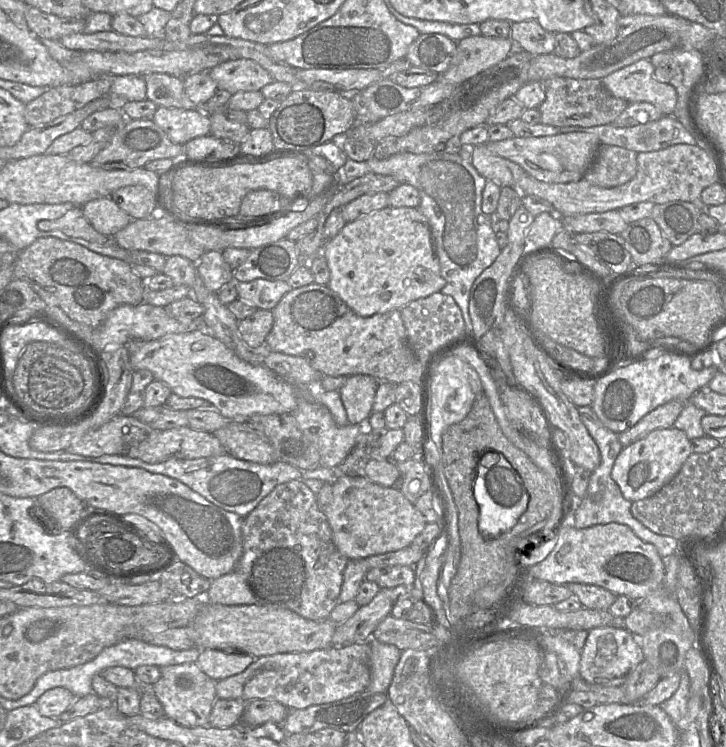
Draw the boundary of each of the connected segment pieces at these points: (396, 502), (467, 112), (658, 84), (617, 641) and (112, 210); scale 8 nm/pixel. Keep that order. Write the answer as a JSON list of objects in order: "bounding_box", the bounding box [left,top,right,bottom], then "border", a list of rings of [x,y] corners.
[{"bounding_box":[326,476,426,560],"border":[[[338,476],[332,484],[332,502],[326,517],[332,539],[348,560],[394,552],[408,547],[426,526],[426,520],[400,490],[383,487],[360,476]]]},{"bounding_box":[373,50,532,160],"border":[[[515,50],[504,60],[457,86],[448,98],[429,108],[428,118],[423,125],[404,136],[389,136],[376,142],[373,157],[382,160],[399,153],[459,154],[462,148],[461,134],[470,128],[486,124],[491,112],[507,98],[514,97],[517,91],[528,82],[531,58],[532,55],[528,52]]]},{"bounding_box":[601,59,677,115],"border":[[[640,59],[612,72],[601,81],[617,98],[624,99],[628,103],[649,102],[663,115],[673,115],[677,104],[676,89],[656,79],[650,59]]]},{"bounding_box":[578,625,644,686],"border":[[[620,625],[596,627],[588,630],[580,650],[578,675],[591,684],[621,686],[644,659],[639,639]]]},{"bounding_box":[80,197,132,238],"border":[[[110,197],[88,201],[80,208],[93,228],[109,238],[132,220]]]}]

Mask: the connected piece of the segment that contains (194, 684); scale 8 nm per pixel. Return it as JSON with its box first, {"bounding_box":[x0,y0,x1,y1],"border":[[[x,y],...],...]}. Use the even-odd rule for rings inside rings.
{"bounding_box":[151,663,216,727],"border":[[[197,663],[166,666],[151,690],[161,703],[165,716],[185,727],[211,727],[209,717],[216,696],[216,682],[207,676]]]}

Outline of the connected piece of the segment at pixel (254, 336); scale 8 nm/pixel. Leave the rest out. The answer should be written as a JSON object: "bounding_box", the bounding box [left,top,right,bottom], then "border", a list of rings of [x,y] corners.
{"bounding_box":[238,309,274,349],"border":[[[257,309],[251,316],[238,321],[238,332],[253,349],[263,349],[274,323],[272,310]]]}

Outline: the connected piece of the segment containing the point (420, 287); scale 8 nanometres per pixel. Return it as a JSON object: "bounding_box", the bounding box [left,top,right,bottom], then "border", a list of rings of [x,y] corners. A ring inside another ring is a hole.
{"bounding_box":[321,206,446,317],"border":[[[387,206],[346,223],[321,251],[330,270],[329,288],[357,315],[369,317],[401,309],[408,303],[440,292],[446,280],[440,274],[436,243],[427,218],[418,208]]]}

